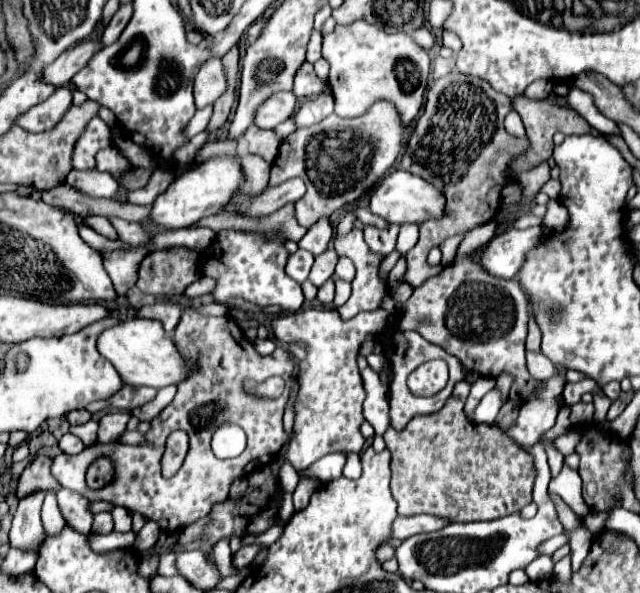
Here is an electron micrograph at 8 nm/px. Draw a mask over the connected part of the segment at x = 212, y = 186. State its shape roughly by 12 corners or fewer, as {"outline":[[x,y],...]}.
{"outline":[[237,157],[211,159],[161,193],[149,221],[181,229],[227,205]]}

